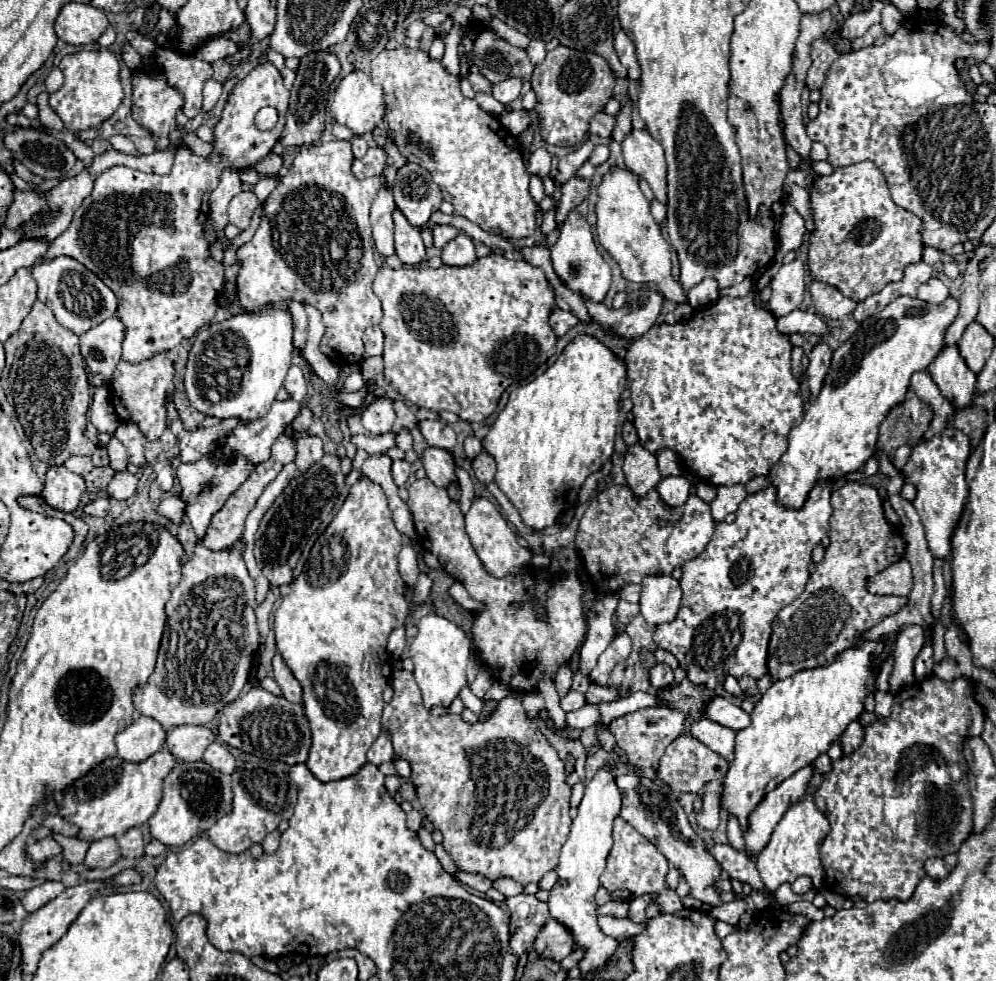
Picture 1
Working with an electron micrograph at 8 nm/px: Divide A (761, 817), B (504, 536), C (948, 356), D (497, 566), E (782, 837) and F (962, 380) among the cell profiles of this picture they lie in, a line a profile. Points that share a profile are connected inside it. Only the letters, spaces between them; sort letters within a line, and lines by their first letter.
A
B D
C F
E

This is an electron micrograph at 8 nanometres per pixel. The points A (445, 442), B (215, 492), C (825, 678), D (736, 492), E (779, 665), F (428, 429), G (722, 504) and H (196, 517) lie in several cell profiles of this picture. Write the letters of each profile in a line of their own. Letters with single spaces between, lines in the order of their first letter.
A F
B H
C
D G
E

